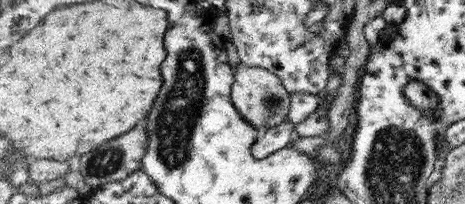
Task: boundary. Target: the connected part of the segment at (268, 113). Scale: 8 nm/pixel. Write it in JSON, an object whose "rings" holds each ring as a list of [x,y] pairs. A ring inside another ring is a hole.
{"rings":[[[241,63],[235,67],[233,103],[238,107],[239,113],[245,116],[246,122],[256,127],[259,134],[266,132],[268,127],[272,128],[286,121],[290,96],[282,79],[274,72],[267,71],[267,68],[249,67]]]}

